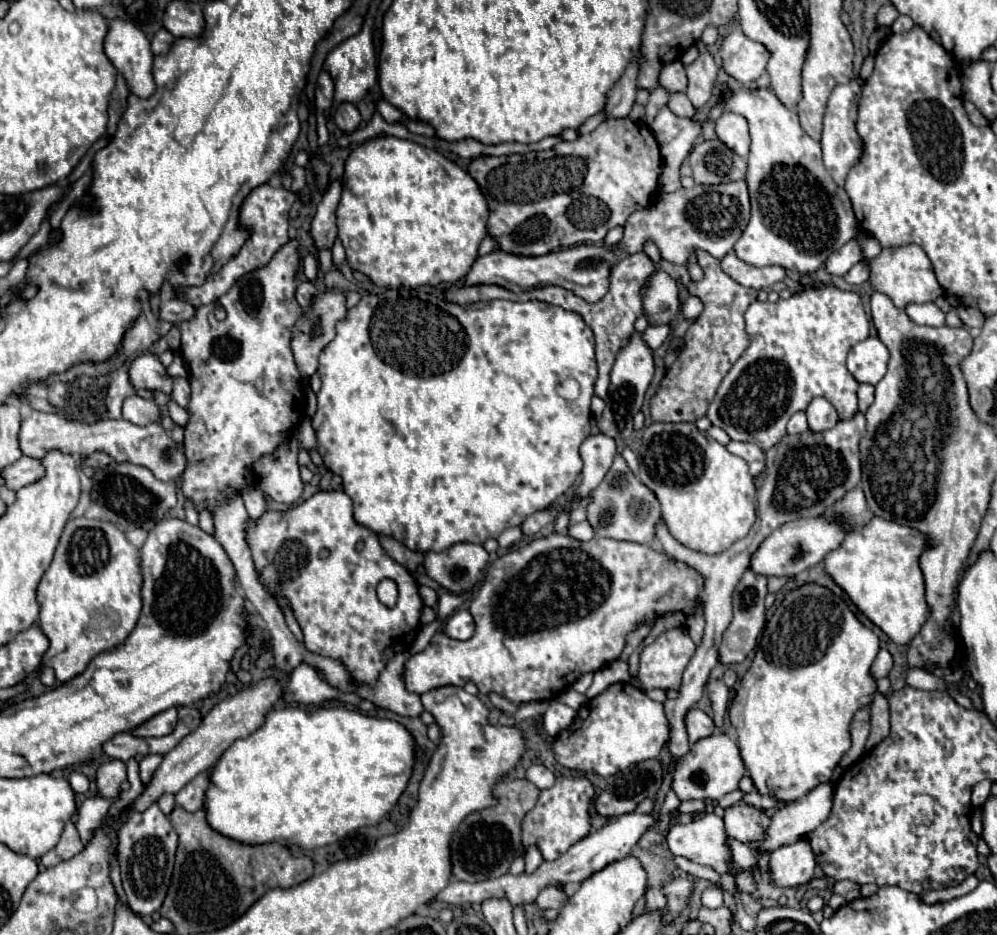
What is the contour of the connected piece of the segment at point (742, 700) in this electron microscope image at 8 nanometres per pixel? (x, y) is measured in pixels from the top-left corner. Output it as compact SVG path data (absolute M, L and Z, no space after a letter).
M804 584L802 588L798 590L792 590L790 594L786 594L786 598L782 600L780 608L776 608L774 616L766 622L766 628L762 632L762 638L760 638L760 646L758 646L758 652L754 656L754 662L752 662L749 670L742 677L739 690L736 690L736 695L731 702L728 709L729 718L736 728L736 736L738 736L738 748L740 748L740 756L744 760L744 766L748 770L748 776L752 778L756 790L764 796L772 796L774 800L778 802L796 802L800 798L804 798L810 790L814 790L818 784L822 782L830 782L832 778L832 772L834 768L838 766L840 758L844 756L844 752L848 750L850 746L850 738L848 738L848 726L856 714L856 710L860 710L860 706L868 706L874 698L874 694L878 692L878 686L876 686L876 680L872 678L870 674L870 666L872 662L876 660L876 654L880 652L880 642L878 642L878 636L866 628L852 612L850 608L846 606L844 600L836 598L828 588L822 588L818 584Z

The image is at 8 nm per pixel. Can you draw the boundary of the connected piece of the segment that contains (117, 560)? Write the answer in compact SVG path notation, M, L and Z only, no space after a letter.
M84 516L70 520L36 592L40 604L38 624L50 640L42 668L52 668L56 680L68 682L78 676L94 656L124 644L140 616L140 586L138 548L132 546L116 526Z

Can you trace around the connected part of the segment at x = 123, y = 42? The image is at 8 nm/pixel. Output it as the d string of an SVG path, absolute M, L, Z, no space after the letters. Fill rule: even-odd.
M122 18L108 20L108 34L104 38L104 52L110 58L110 62L120 70L128 82L130 92L134 92L140 98L148 98L154 94L156 84L152 78L152 50L148 36L132 22L124 22Z

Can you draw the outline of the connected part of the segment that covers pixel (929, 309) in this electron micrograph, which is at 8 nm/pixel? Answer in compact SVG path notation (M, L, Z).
M910 304L906 306L906 313L916 324L926 324L926 326L944 326L944 312L932 304Z

